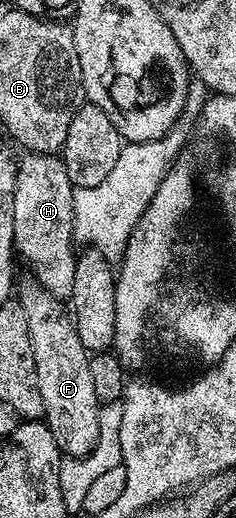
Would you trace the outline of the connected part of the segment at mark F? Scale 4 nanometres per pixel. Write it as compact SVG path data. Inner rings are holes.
M25 278L18 284L18 302L26 312L26 322L30 330L30 342L34 350L34 366L38 374L38 394L42 394L44 414L43 423L47 424L50 434L54 434L54 442L58 442L64 456L85 456L94 450L98 442L98 418L102 407L98 394L94 394L94 386L90 375L90 353L84 349L78 338L73 317L63 312L61 301L49 296L35 280Z

